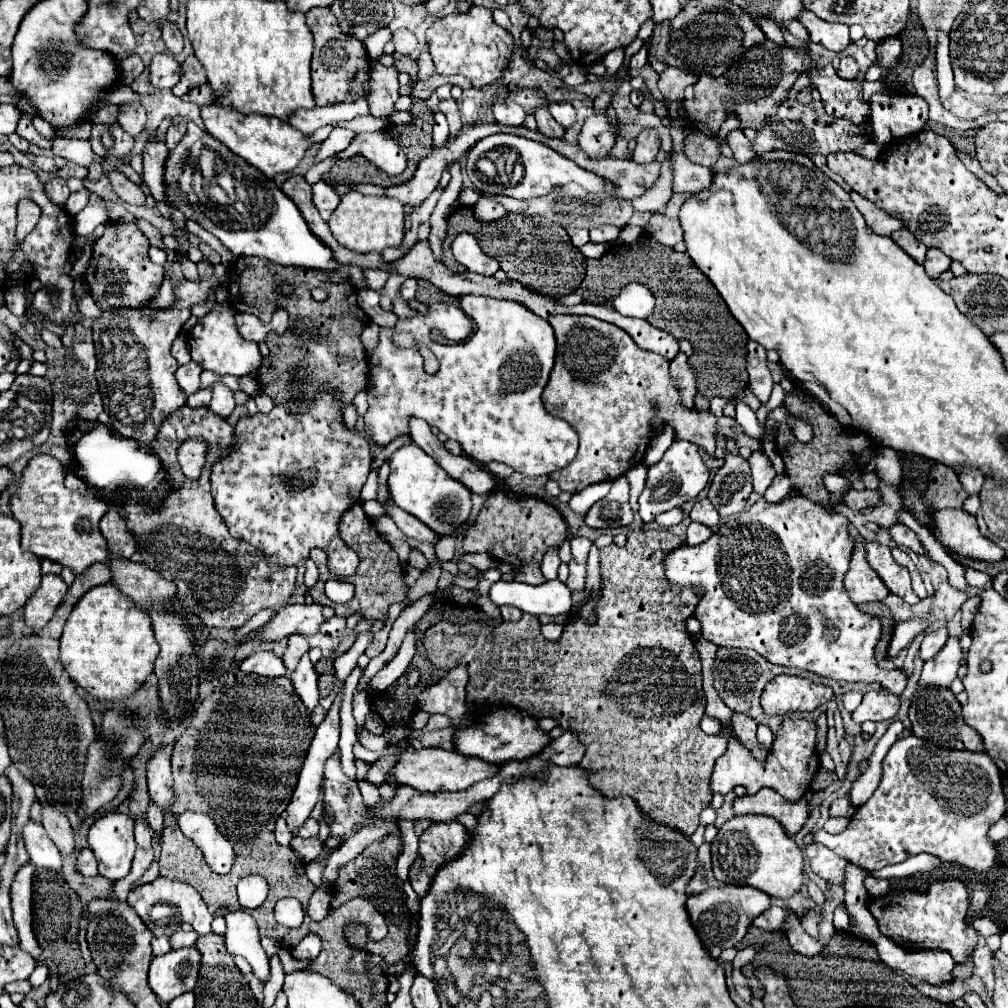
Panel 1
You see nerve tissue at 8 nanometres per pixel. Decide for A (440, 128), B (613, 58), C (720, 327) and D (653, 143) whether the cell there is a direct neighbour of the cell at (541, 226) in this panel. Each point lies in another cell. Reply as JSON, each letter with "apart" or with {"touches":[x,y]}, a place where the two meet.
{"A":"apart","B":"apart","C":{"touches":[583,276]},"D":"apart"}

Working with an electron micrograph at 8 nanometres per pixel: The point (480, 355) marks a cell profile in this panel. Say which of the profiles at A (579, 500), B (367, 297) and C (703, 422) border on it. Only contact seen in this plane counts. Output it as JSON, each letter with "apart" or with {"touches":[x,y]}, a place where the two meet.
{"A":"apart","B":{"touches":[391,328]},"C":{"touches":[551,412]}}

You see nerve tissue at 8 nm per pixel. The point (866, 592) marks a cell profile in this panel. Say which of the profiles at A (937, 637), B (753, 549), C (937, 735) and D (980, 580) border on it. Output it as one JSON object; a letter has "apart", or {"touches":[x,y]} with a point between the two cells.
{"A":"apart","B":{"touches":[848,568]},"C":"apart","D":"apart"}

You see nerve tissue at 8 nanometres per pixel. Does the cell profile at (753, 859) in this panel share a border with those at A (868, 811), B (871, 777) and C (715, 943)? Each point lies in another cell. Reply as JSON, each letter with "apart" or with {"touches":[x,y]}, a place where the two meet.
{"A":"apart","B":"apart","C":{"touches":[753,887]}}

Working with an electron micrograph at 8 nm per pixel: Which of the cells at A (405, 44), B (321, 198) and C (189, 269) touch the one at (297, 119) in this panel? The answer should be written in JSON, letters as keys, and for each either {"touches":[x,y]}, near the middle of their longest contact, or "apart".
{"A":"apart","B":"apart","C":"apart"}

